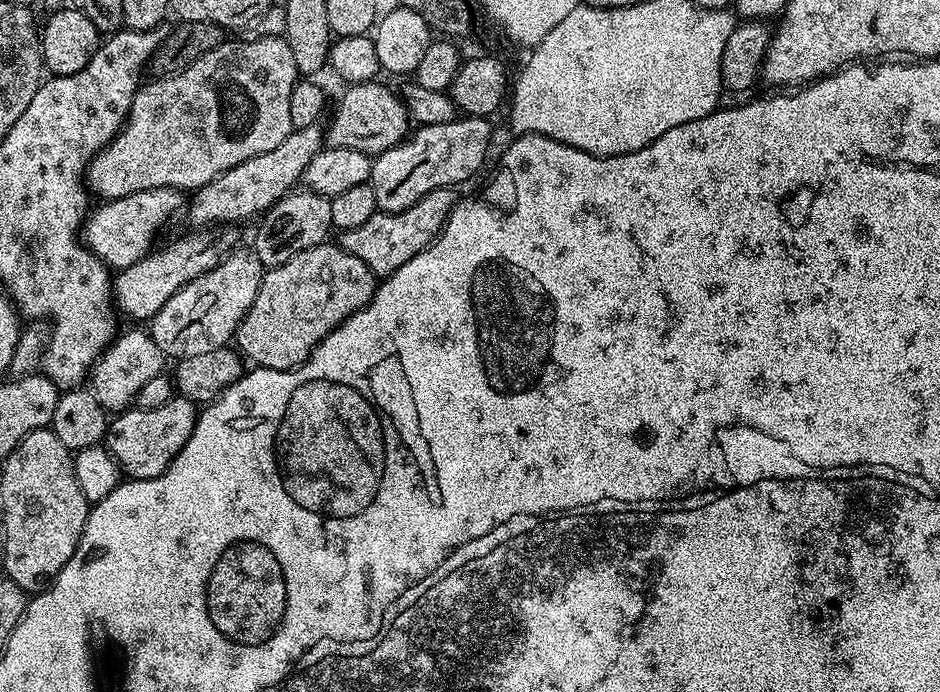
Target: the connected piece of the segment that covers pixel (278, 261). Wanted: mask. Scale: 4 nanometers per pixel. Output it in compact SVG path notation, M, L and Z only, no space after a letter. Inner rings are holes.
M293 190L287 192L274 207L263 213L258 223L260 229L256 232L254 250L265 269L277 268L290 262L294 254L302 254L302 250L310 250L329 239L328 232L333 231L330 199L327 196L319 196L316 192Z

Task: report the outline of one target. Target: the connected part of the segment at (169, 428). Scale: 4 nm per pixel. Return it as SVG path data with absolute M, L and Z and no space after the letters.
M179 394L173 395L166 406L158 406L155 410L142 410L132 406L109 419L102 443L118 462L125 477L133 480L158 478L158 474L162 474L170 466L178 450L182 450L182 446L190 442L197 415L197 405Z

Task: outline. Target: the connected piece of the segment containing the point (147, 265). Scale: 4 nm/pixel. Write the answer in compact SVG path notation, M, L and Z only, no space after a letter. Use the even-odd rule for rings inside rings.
M209 226L203 230L189 231L185 240L169 246L165 252L153 250L134 266L119 269L114 276L114 304L121 317L129 316L132 320L151 321L152 317L182 290L194 278L214 270L229 252L237 247L237 229L232 226Z

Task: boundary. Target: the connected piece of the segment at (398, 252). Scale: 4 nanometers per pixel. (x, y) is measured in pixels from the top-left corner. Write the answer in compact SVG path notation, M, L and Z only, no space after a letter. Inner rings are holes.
M455 187L430 190L414 206L401 212L382 212L377 210L363 226L354 226L354 230L340 232L338 243L344 251L354 254L361 262L366 262L377 278L394 274L398 266L406 266L414 254L426 250L440 235L458 199Z

